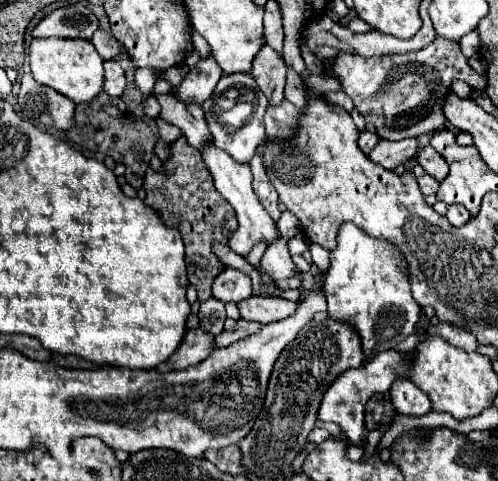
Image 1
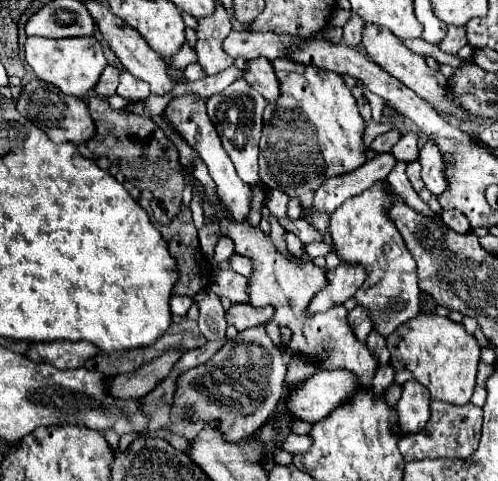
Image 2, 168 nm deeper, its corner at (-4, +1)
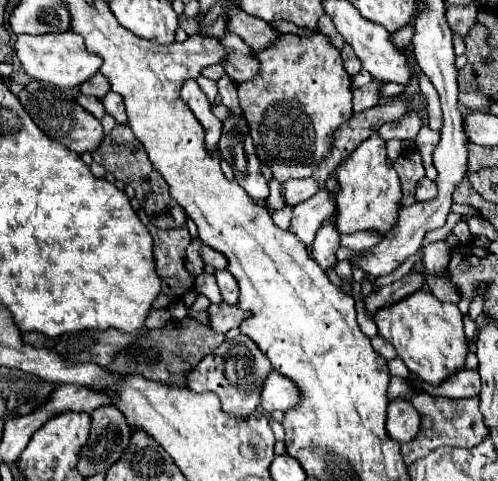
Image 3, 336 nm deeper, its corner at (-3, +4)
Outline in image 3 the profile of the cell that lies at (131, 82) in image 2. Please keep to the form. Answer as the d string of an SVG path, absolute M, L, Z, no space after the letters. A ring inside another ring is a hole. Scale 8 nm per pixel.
M110 91L108 95L104 95L104 97L100 99L100 103L104 105L106 113L116 119L118 125L126 125L126 123L128 123L126 111L124 111L124 103L122 103L122 97L120 97L118 93L112 93L112 91Z

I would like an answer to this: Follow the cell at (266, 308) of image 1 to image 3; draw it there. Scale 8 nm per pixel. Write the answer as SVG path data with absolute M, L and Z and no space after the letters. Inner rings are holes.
M228 303L210 305L208 307L208 327L218 331L218 333L228 333L230 329L240 327L240 323L246 315L248 313L244 313L236 305L228 305Z

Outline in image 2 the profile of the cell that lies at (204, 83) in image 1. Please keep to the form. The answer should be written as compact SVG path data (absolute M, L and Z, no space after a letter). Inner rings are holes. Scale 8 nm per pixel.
M219 4L213 16L199 20L197 28L197 62L205 74L217 74L233 66L231 56L223 52L223 40L231 32L231 22L225 8Z

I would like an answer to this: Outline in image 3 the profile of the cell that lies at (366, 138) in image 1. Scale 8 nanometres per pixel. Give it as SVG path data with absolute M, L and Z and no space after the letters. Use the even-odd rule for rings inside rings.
M410 111L406 113L406 117L402 121L392 121L390 125L382 125L382 129L378 129L380 137L384 141L390 139L402 139L402 141L414 141L418 131L422 127L422 117L418 111Z

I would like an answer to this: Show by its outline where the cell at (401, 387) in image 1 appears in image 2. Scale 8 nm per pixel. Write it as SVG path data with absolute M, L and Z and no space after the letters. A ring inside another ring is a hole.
M409 380L403 384L401 400L395 406L403 434L417 432L427 424L429 410L431 410L429 404L431 404L431 396L425 386L421 386L415 380Z

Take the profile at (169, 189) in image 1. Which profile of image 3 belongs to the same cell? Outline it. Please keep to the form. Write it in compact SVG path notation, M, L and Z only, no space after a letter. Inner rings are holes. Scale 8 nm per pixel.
M148 225L148 231L154 241L154 263L162 281L162 289L154 299L152 309L164 309L194 287L194 277L184 267L186 249L192 239L186 227L164 233L164 229Z

